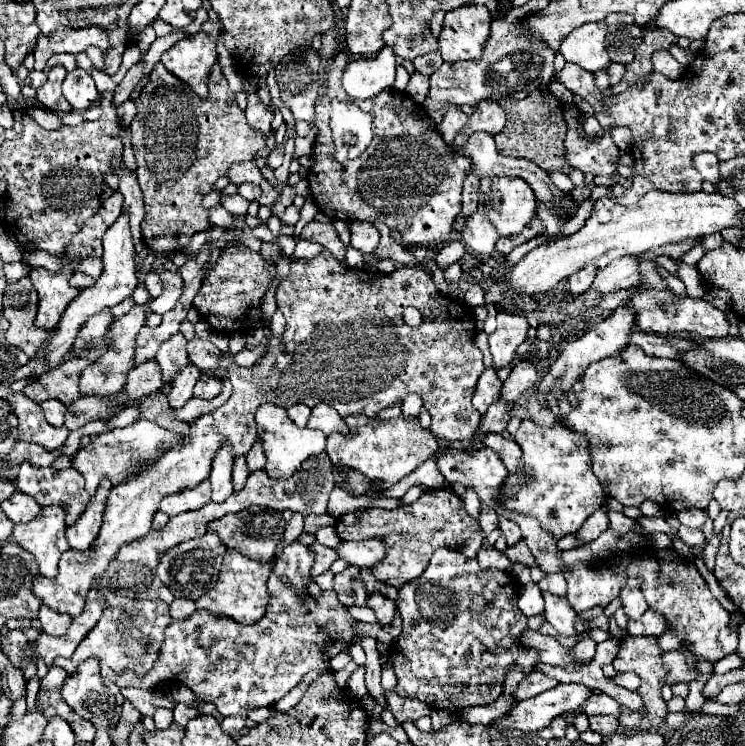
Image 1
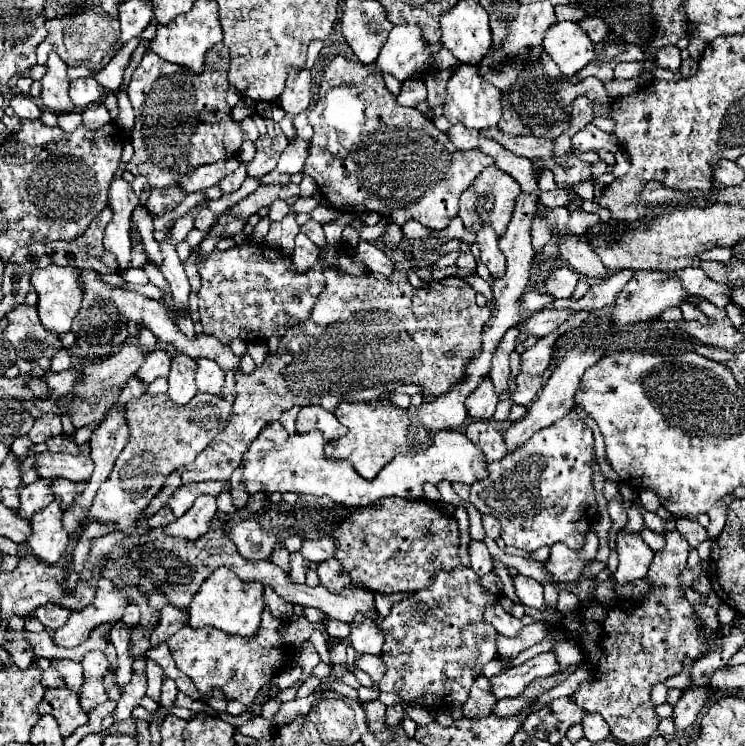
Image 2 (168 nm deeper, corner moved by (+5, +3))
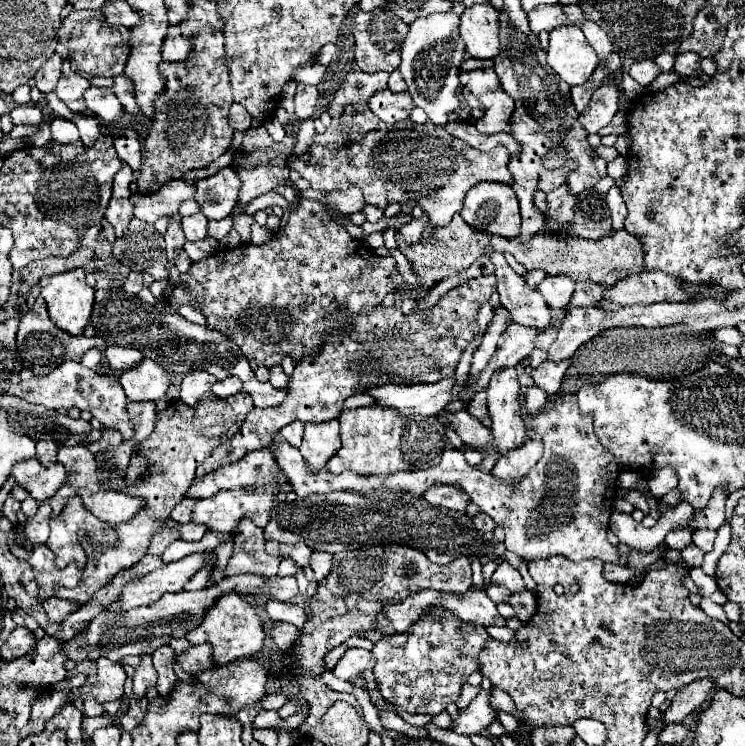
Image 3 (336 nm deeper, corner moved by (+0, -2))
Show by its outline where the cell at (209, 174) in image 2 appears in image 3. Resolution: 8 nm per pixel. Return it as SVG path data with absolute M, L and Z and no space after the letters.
M183 179L165 183L153 195L137 193L131 197L131 201L135 203L135 219L155 223L157 219L161 219L165 215L173 215L173 213L177 213L179 203L183 199L193 197L193 193L195 193L195 185L189 185Z

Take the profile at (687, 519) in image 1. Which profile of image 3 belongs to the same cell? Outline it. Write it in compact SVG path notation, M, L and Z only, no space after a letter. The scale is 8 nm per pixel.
M687 545L687 547L681 551L681 557L683 557L683 561L685 561L687 565L691 565L691 567L699 567L701 561L703 561L703 553L701 553L701 549L697 549L695 545Z

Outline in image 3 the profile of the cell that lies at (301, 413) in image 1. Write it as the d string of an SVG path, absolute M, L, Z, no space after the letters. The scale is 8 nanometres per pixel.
M299 421L287 425L285 429L281 429L281 435L293 445L293 447L299 447L301 445L301 439L303 439L303 425Z

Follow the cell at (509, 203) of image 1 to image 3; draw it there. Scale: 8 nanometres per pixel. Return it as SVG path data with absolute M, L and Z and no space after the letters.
M477 183L465 195L461 217L479 231L507 239L517 237L521 229L517 197L505 183Z

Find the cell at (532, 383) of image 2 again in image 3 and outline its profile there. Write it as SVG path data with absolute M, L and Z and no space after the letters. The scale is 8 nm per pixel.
M563 359L559 363L555 361L543 361L537 369L533 369L533 381L537 387L545 389L549 395L555 395L561 387L561 381L563 381L563 375L565 371L569 369L571 365L571 359Z

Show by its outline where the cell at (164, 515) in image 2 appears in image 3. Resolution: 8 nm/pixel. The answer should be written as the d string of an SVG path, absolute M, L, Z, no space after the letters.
M183 499L183 501L171 511L171 519L175 519L177 523L189 523L189 521L191 521L191 513L193 513L193 501L191 501L191 499Z

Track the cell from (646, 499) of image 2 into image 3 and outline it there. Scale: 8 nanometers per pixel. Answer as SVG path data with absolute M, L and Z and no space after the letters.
M663 467L651 475L647 485L649 485L651 493L655 493L655 497L663 497L677 487L677 481L679 481L677 471L673 467Z

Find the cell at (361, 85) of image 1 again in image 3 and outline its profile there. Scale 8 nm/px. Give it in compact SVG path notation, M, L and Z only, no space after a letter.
M453 3L449 13L433 13L431 17L421 17L409 25L407 39L401 47L403 59L399 71L409 85L409 95L415 107L421 107L427 117L439 125L449 121L449 115L459 109L459 99L455 89L459 87L459 65L457 57L465 57L465 43L459 41L460 16L465 9L463 3Z

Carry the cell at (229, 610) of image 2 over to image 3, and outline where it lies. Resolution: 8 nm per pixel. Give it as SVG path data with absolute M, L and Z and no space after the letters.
M223 595L207 613L203 623L193 629L187 635L187 641L191 645L201 645L201 643L209 643L213 647L213 663L215 665L227 665L235 659L247 657L247 655L257 655L263 647L263 639L265 639L265 631L263 631L263 621L257 615L257 607L249 601L245 601L247 597L243 595Z

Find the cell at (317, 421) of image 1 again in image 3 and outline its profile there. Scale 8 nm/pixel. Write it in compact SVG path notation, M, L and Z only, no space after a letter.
M325 421L319 425L305 425L303 445L299 447L305 463L309 465L311 473L317 473L327 461L341 449L339 437L339 421Z

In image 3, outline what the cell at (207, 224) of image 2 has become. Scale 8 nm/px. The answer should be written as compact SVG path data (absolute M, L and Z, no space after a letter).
M195 213L191 217L183 217L183 231L189 241L199 241L207 237L207 217Z

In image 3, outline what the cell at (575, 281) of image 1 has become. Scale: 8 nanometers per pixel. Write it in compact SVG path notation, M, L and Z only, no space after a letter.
M545 277L537 287L535 287L547 301L551 309L565 309L571 303L575 283L569 277Z

